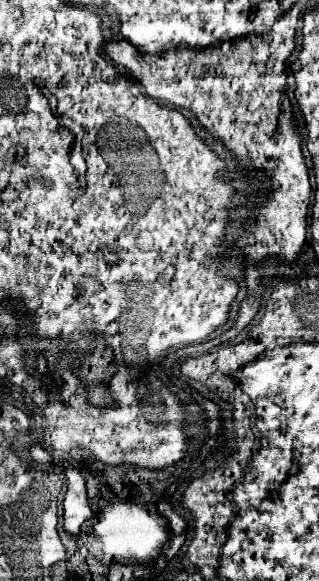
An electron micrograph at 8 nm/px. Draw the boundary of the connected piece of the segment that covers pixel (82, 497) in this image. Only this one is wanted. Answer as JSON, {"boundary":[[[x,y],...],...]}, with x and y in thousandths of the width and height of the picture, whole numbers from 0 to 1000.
{"boundary":[[[229,811],[241,814],[241,824],[229,818],[216,818],[216,838],[210,838],[210,852],[204,852],[204,862],[197,862],[197,907],[204,914],[216,914],[223,921],[248,921],[248,907],[260,904],[260,897],[285,893],[292,890],[292,880],[279,873],[279,855],[273,855],[273,842],[266,842],[266,824],[248,811]]]}

